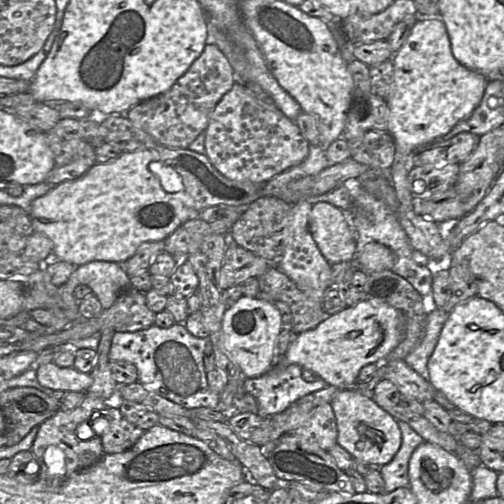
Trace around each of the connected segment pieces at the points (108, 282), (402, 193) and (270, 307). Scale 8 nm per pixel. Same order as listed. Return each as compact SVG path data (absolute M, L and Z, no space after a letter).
M92 261L75 268L58 293L65 303L65 315L71 321L85 319L80 315L78 300L74 297L77 285L87 285L98 298L102 309L109 308L121 291L130 286L128 274L122 265L107 261Z
M417 20L402 47L394 53L392 89L387 99L387 131L395 142L389 178L394 186L399 212L413 210L407 176L414 167L414 150L431 143L467 118L480 104L488 79L460 64L452 54L450 38L442 20Z
M242 296L233 306L226 309L221 329L225 354L240 367L248 379L259 378L275 366L275 346L282 331L282 320L280 312L272 302L257 297Z

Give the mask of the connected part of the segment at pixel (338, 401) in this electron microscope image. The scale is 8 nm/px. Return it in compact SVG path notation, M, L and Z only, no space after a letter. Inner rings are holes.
M339 390L330 405L337 423L337 443L353 458L373 467L381 467L392 460L399 450L402 440L396 419L374 400L357 390Z

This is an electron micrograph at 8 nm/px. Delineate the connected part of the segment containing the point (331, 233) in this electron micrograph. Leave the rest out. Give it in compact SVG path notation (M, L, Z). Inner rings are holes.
M317 202L312 205L308 225L319 251L331 265L354 260L356 233L342 210L328 202Z

